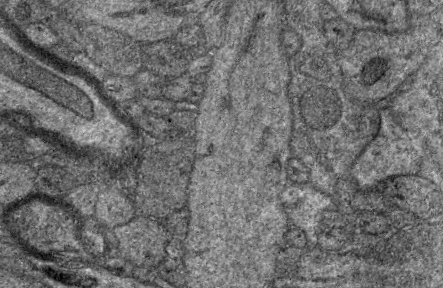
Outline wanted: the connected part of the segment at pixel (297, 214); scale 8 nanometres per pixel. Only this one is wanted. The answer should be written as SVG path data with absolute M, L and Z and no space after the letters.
M310 183L298 184L302 188L302 199L294 206L288 206L290 226L301 229L307 239L307 247L317 245L321 230L321 215L325 210L337 210L334 199Z

